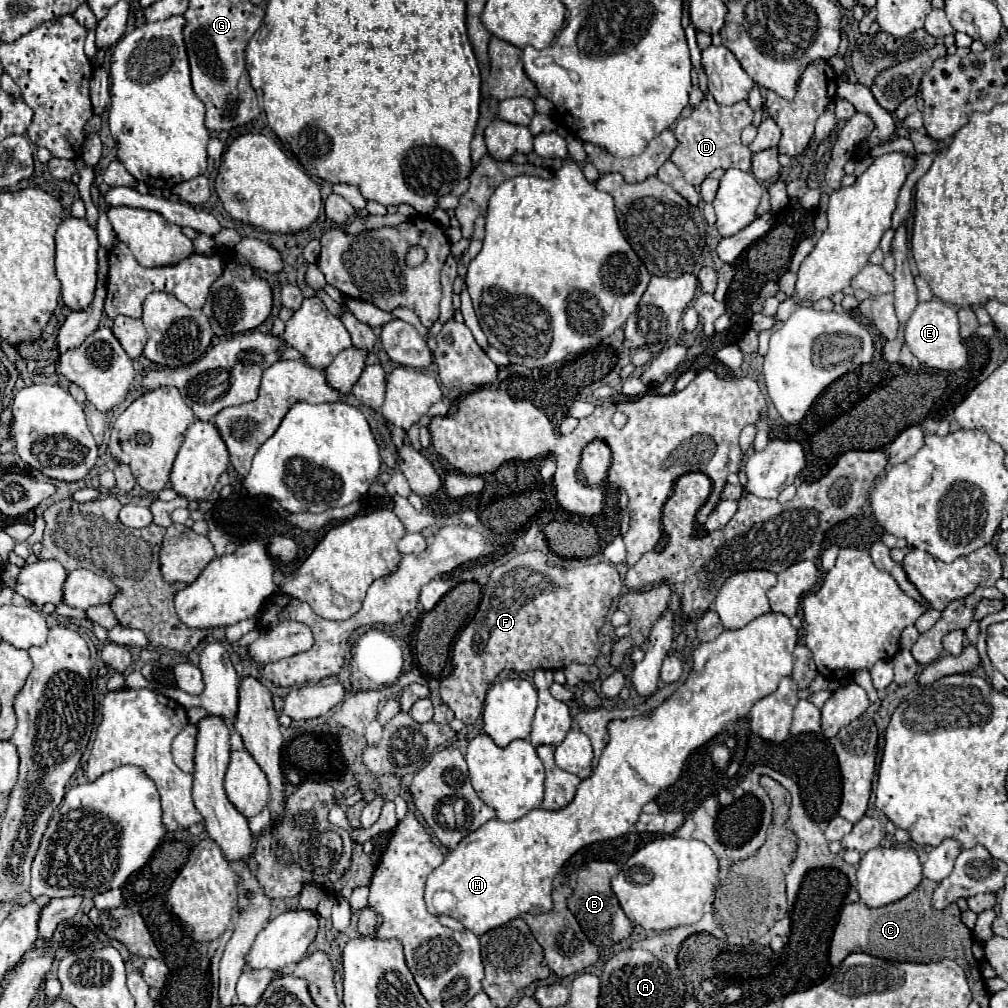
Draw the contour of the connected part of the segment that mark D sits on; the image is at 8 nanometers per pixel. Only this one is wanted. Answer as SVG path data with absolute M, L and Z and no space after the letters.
M705 97L697 109L687 119L675 123L675 137L679 141L677 149L671 153L671 161L683 171L685 181L693 187L699 187L703 179L715 169L729 169L737 167L741 171L751 169L751 149L741 143L739 135L743 127L753 121L753 109L747 101L739 101L731 107L715 103L713 97Z

